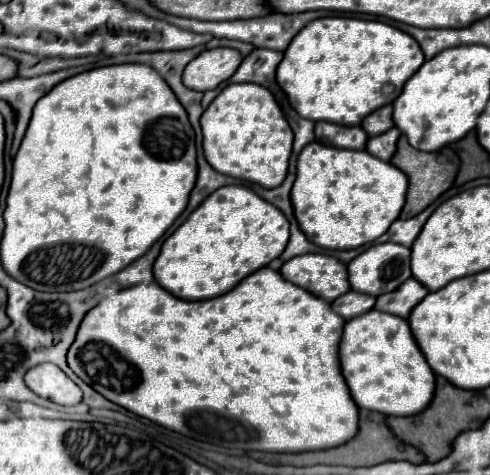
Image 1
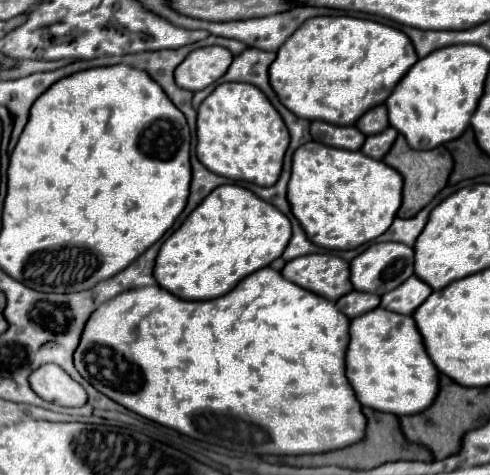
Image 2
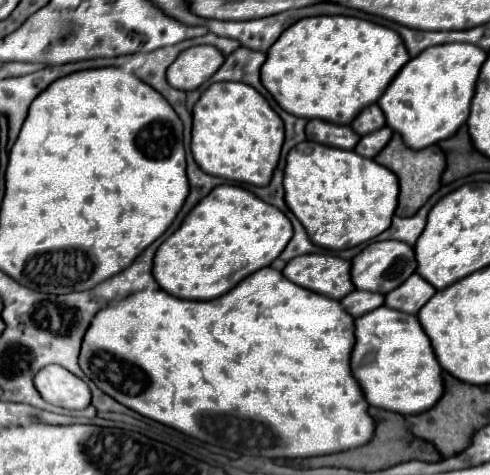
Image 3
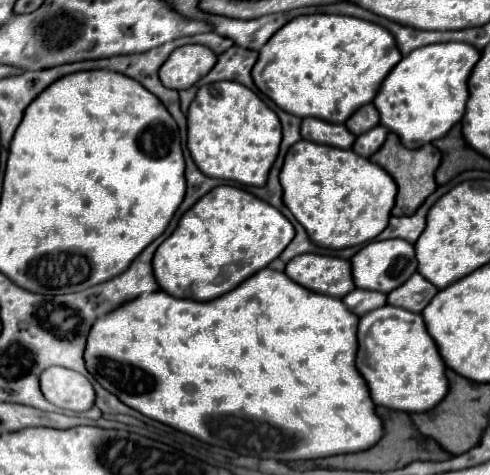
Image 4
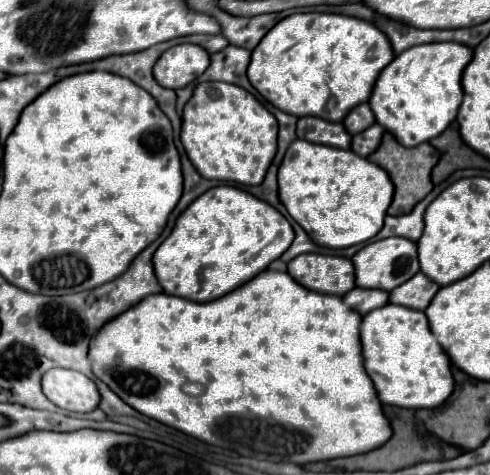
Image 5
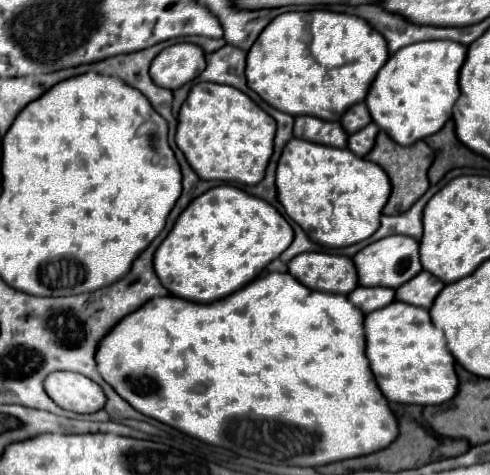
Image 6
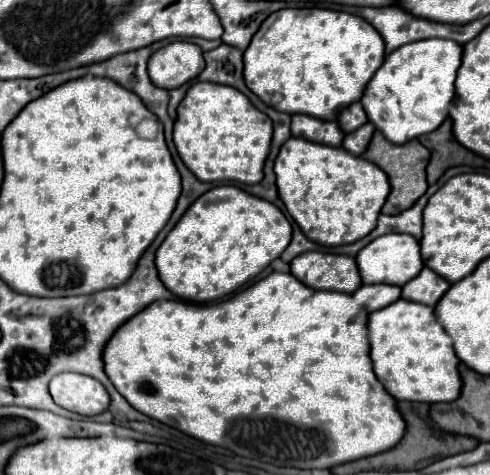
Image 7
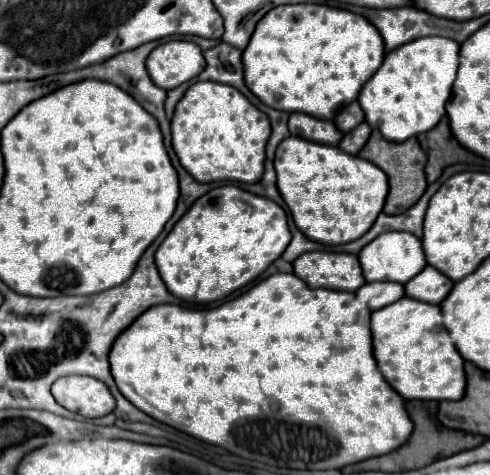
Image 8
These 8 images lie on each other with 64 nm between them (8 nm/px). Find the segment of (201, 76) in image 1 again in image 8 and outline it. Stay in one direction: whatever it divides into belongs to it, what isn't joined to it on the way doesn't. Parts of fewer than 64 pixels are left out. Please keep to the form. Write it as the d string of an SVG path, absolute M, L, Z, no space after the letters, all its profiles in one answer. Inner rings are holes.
M174 40L160 44L148 56L148 74L152 82L164 90L172 90L204 70L204 56L198 44Z

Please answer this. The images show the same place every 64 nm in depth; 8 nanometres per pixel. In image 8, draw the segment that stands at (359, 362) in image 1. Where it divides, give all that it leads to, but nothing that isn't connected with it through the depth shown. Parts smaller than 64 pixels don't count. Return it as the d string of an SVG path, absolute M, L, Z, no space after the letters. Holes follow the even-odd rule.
M404 296L396 304L372 312L370 330L372 330L372 346L374 346L374 358L378 370L382 372L384 380L404 400L460 400L464 396L464 388L466 388L464 360L458 354L448 330L442 324L442 314L438 306L424 304L420 300L412 300Z

